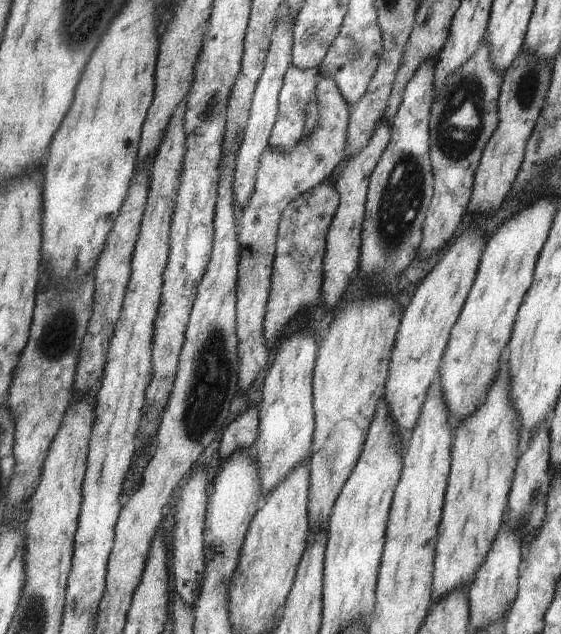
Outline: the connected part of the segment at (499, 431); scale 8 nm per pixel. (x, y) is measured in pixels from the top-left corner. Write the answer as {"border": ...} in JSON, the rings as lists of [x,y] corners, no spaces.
{"border":[[[499,370],[484,402],[454,428],[448,484],[433,558],[430,606],[454,589],[466,588],[484,562],[504,520],[509,486],[523,442],[517,415],[509,405],[509,377],[507,371]]]}

